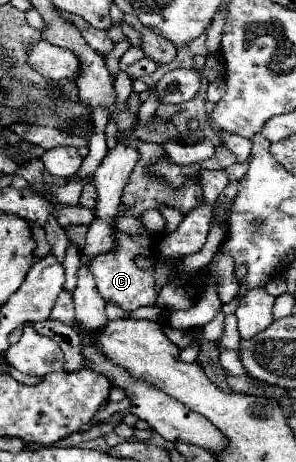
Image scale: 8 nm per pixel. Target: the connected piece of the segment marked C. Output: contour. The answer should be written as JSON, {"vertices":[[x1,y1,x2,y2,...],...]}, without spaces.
{"vertices":[[119,231,119,235,117,235,117,249,113,253,109,253,109,255,99,255,91,263,95,281,97,281,97,289,99,289,99,293,101,293,101,297,105,301,115,303,123,311,133,311,137,307,155,303,157,291,155,291,153,271,141,271,135,265,135,257,133,257,133,255,149,255,151,243,153,241,147,235,125,235,125,233]]}

